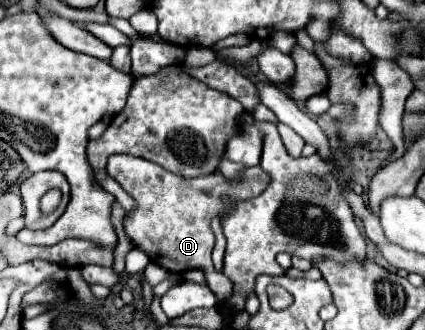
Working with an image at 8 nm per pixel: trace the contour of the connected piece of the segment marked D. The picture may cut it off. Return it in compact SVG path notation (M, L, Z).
M111 155L107 161L109 177L113 177L137 201L135 211L125 219L125 233L129 235L129 239L139 249L143 249L153 263L161 265L163 269L167 269L171 273L183 273L187 269L203 269L207 283L209 283L211 291L219 297L219 301L227 301L231 297L233 283L229 283L229 279L225 279L221 273L213 271L211 249L213 249L215 237L211 233L209 221L215 215L221 215L225 209L233 207L237 203L237 199L247 199L247 171L249 171L249 199L251 199L251 197L263 193L267 189L267 185L271 183L271 175L265 173L261 167L249 167L249 169L245 169L243 179L239 183L227 183L227 179L219 171L215 171L211 175L195 177L195 179L185 179L181 175L175 175L175 173L161 169L157 163L151 163L151 161L145 161L141 157L133 157L133 155Z

